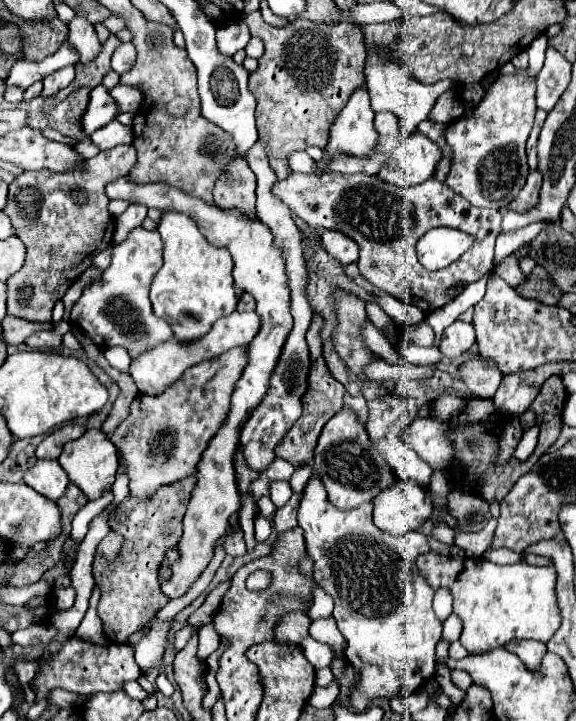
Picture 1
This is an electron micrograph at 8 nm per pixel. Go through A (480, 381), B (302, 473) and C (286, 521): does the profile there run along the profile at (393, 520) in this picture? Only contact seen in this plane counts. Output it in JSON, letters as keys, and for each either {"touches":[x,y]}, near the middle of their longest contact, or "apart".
{"A":"apart","B":"apart","C":"apart"}

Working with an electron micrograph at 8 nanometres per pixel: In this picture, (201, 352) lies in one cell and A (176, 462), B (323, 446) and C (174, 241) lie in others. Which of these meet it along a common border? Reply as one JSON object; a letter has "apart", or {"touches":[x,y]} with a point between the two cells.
{"A":{"touches":[190,367]},"B":"apart","C":{"touches":[206,333]}}

